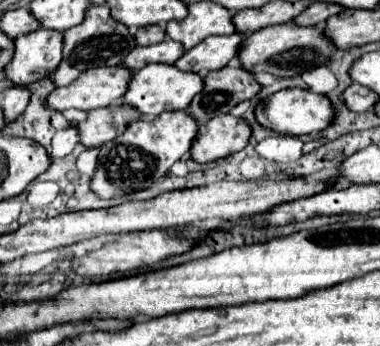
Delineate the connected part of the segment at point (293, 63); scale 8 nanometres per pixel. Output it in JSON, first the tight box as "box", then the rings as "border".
{"box":[237,22,337,78],"border":[[[287,22],[287,24],[269,26],[259,32],[249,34],[237,52],[237,60],[241,62],[241,68],[245,68],[253,74],[269,72],[273,76],[291,78],[291,76],[297,76],[315,66],[327,64],[327,56],[333,50],[337,50],[337,48],[331,46],[331,42],[327,42],[327,38],[323,38],[321,30],[317,30],[313,26],[303,28],[303,26],[295,26],[293,22]]]}

